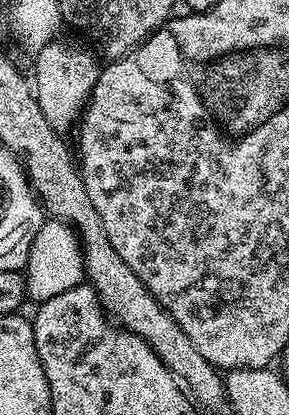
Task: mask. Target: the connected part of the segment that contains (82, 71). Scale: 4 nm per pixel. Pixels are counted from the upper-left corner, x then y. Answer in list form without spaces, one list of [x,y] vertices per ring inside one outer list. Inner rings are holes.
[[[65,34],[55,36],[33,57],[32,84],[37,104],[48,124],[60,134],[66,134],[69,129],[71,131],[81,119],[102,69],[101,63],[98,64],[99,57],[95,51],[79,37],[70,36]]]

